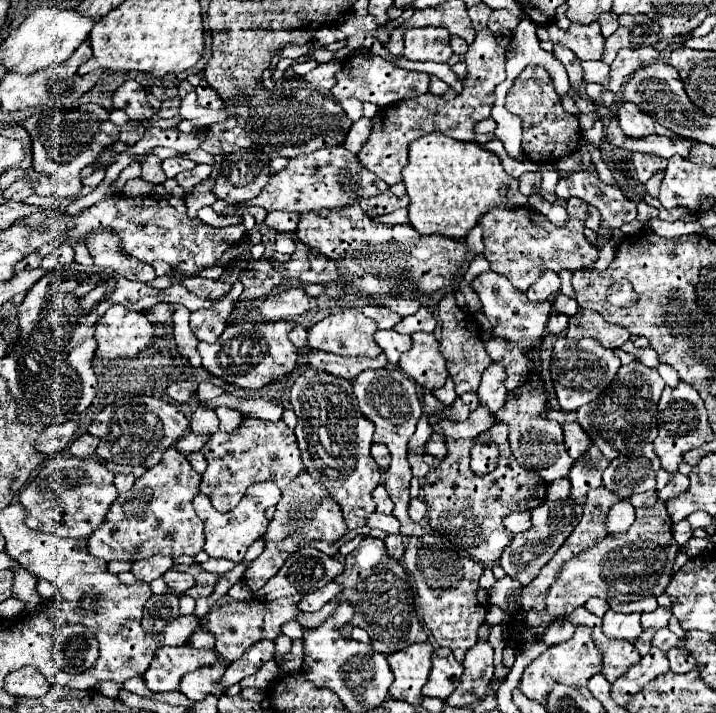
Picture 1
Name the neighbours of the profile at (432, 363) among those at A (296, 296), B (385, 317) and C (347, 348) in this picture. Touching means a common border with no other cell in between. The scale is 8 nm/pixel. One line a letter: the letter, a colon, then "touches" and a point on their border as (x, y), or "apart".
A: apart
B: apart
C: apart

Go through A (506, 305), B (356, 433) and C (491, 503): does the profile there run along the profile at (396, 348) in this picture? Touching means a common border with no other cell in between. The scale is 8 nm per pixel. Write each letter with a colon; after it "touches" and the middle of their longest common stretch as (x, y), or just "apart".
A: apart
B: apart
C: apart

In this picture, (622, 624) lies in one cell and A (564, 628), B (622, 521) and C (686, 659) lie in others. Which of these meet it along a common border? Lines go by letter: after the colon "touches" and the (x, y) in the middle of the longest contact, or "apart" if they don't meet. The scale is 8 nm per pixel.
A: apart
B: apart
C: apart

